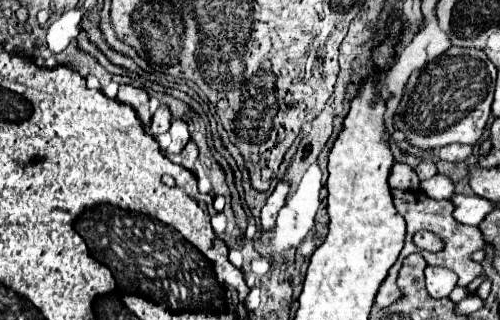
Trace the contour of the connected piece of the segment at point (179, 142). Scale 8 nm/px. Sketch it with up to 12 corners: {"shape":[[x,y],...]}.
{"shape":[[173,120],[167,154],[179,154],[189,142],[187,122]]}

